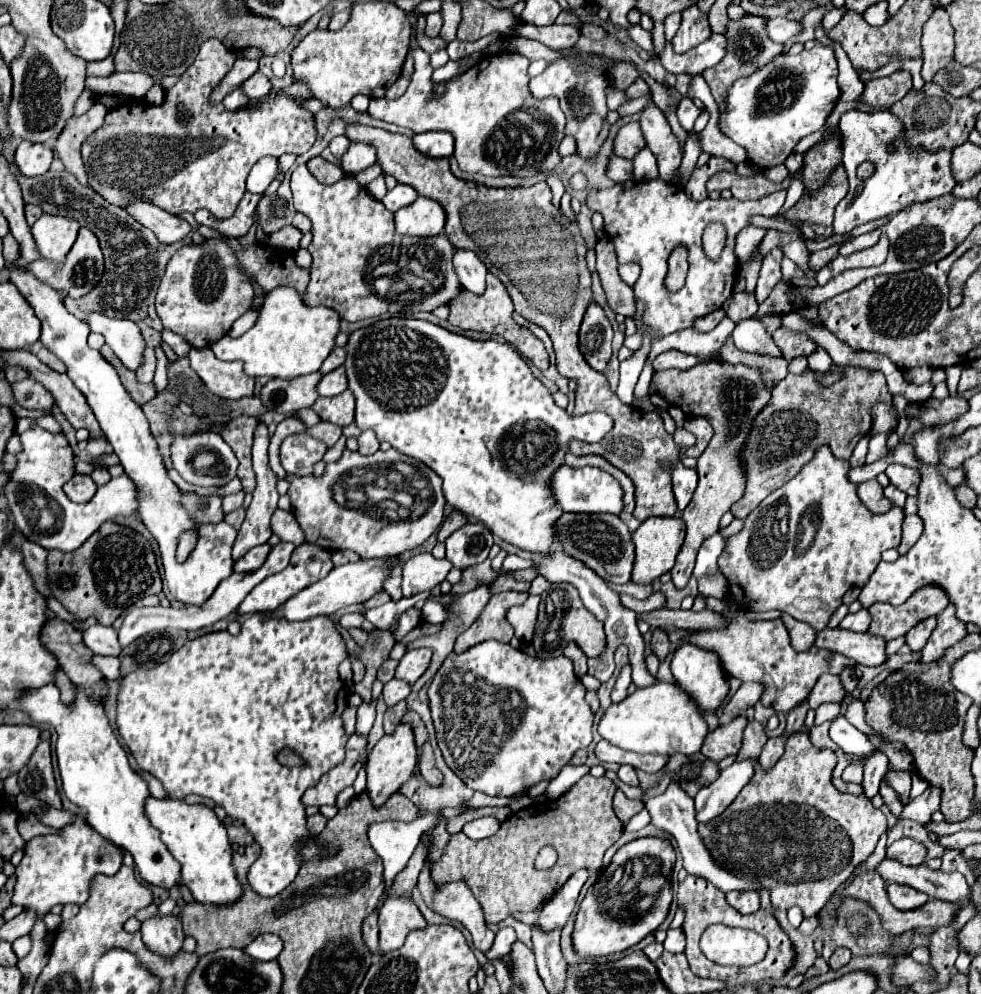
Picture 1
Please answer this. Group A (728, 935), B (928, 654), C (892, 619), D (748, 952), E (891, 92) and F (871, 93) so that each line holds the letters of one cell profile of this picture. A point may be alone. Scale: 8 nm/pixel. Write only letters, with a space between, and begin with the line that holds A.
A D
B
C
E F

